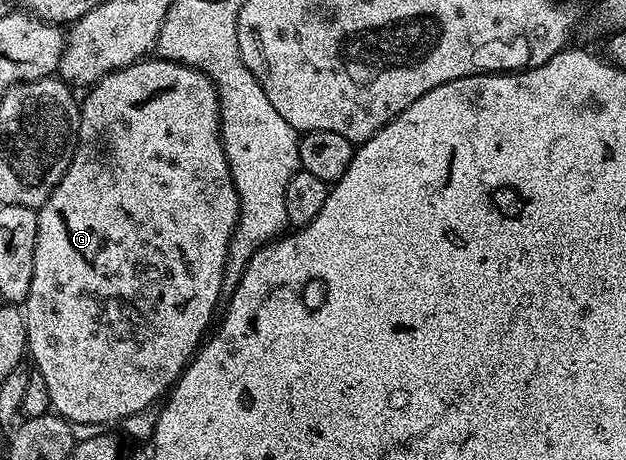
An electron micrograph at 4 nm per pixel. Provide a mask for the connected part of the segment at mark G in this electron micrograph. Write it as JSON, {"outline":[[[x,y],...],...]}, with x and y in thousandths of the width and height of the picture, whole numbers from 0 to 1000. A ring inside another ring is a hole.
{"outline":[[[233,124],[217,137],[211,137],[208,146],[198,146],[188,154],[179,154],[174,163],[166,163],[157,180],[150,180],[141,191],[139,204],[142,209],[133,215],[133,222],[128,226],[129,254],[123,261],[123,315],[117,324],[113,359],[107,367],[107,376],[101,376],[94,402],[88,402],[81,428],[75,428],[72,443],[59,459],[59,513],[56,515],[53,600],[50,602],[50,628],[43,637],[37,661],[40,743],[43,748],[45,778],[48,783],[53,778],[53,789],[59,796],[54,798],[58,813],[65,815],[69,828],[75,828],[78,883],[89,900],[96,902],[101,911],[109,911],[112,922],[117,924],[125,924],[123,920],[192,922],[203,907],[222,898],[222,889],[246,883],[252,874],[252,867],[281,833],[291,807],[296,804],[296,791],[308,778],[318,748],[329,735],[331,722],[342,700],[340,674],[347,667],[347,654],[353,637],[353,615],[356,617],[359,607],[359,576],[366,570],[366,526],[372,513],[372,500],[379,496],[379,474],[385,461],[385,448],[382,446],[382,428],[372,400],[369,372],[363,359],[359,326],[353,313],[353,237],[347,222],[347,191],[342,174],[335,172],[326,154],[313,154],[310,146],[300,146],[296,137],[276,137],[270,128]]]}

